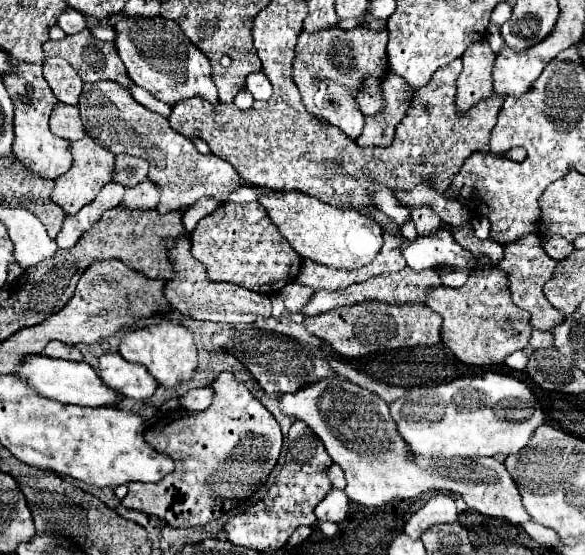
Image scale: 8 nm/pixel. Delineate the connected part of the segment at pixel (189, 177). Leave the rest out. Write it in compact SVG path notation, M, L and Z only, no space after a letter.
M85 82L79 98L79 112L87 134L97 144L113 154L137 154L149 162L149 180L161 192L157 210L163 214L189 208L201 198L215 198L219 204L225 204L235 190L245 186L229 162L217 158L215 154L199 154L189 138L171 130L167 118L143 108L117 82Z

